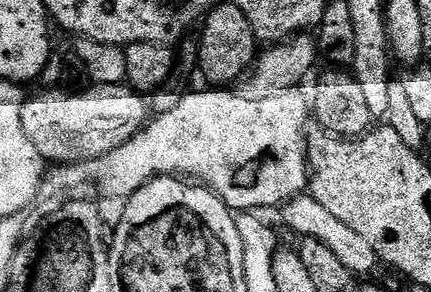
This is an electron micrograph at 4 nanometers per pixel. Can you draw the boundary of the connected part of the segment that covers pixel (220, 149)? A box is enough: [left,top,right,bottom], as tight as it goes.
[65,87,312,211]

